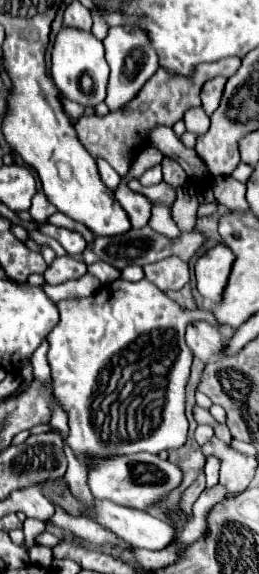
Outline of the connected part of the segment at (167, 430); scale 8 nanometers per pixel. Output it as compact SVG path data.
M116 279L104 285L94 297L66 299L58 303L60 323L50 331L48 365L52 369L54 397L68 413L70 439L66 443L74 449L80 461L86 463L90 455L132 455L132 453L160 453L178 449L186 443L188 421L184 415L184 387L190 377L194 355L184 341L186 327L194 321L206 321L216 327L225 339L236 329L219 325L216 317L206 309L188 311L162 293L154 283L142 279L136 283Z

